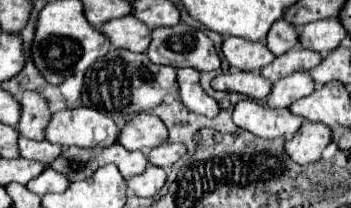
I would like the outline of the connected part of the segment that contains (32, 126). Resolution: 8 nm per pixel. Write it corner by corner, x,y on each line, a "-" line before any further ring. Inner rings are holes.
23,91
19,105
21,105
21,119
17,125
17,133
21,137
41,141
43,127
47,127
47,119
51,119
47,101
35,91

